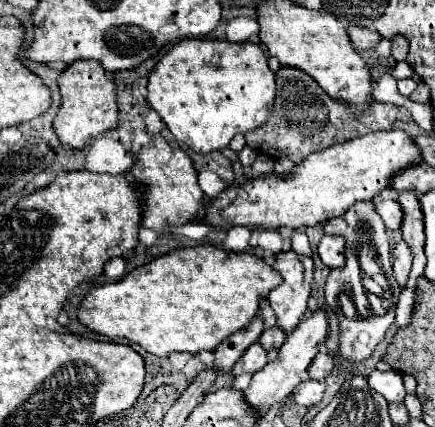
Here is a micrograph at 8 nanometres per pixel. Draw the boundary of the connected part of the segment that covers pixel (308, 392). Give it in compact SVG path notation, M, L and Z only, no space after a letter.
M307 379L307 381L301 381L293 389L293 401L299 405L305 405L305 407L311 407L323 399L323 393L325 393L325 383Z

